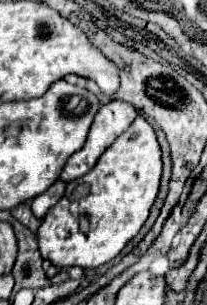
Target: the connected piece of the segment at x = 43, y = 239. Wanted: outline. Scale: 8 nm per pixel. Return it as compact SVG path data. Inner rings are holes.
M138 115L130 127L102 153L98 163L82 181L90 187L84 199L62 197L42 219L36 231L40 255L54 267L100 267L112 261L148 219L158 195L162 175L160 145L154 129ZM88 233L88 235L86 235Z

